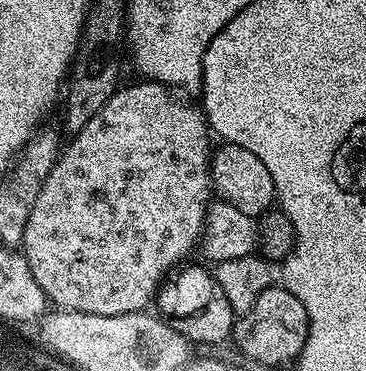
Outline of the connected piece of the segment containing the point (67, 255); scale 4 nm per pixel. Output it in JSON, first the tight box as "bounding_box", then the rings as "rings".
{"bounding_box":[21,81,213,316],"rings":[[[135,81],[139,82],[133,83],[132,86],[120,85],[112,98],[96,112],[93,120],[89,120],[89,124],[85,124],[85,128],[81,128],[72,137],[75,139],[68,146],[66,143],[59,161],[49,172],[41,196],[37,196],[37,204],[29,214],[29,224],[25,226],[21,253],[26,256],[29,272],[33,272],[33,280],[41,284],[41,292],[45,292],[48,303],[54,304],[60,310],[87,312],[93,316],[121,316],[146,311],[150,307],[147,305],[156,301],[160,286],[167,281],[172,271],[180,264],[186,263],[186,258],[194,250],[196,253],[207,225],[207,208],[213,198],[210,168],[213,145],[211,146],[212,135],[209,133],[206,117],[198,105],[190,106],[189,103],[182,102],[187,100],[159,82]]]}

